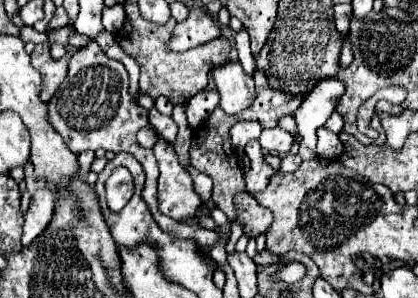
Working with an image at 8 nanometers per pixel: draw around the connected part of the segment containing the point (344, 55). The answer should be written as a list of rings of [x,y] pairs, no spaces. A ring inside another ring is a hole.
[[[347,34],[343,40],[343,50],[341,50],[341,58],[339,58],[339,66],[347,68],[353,62],[353,46],[351,46],[351,36]]]

